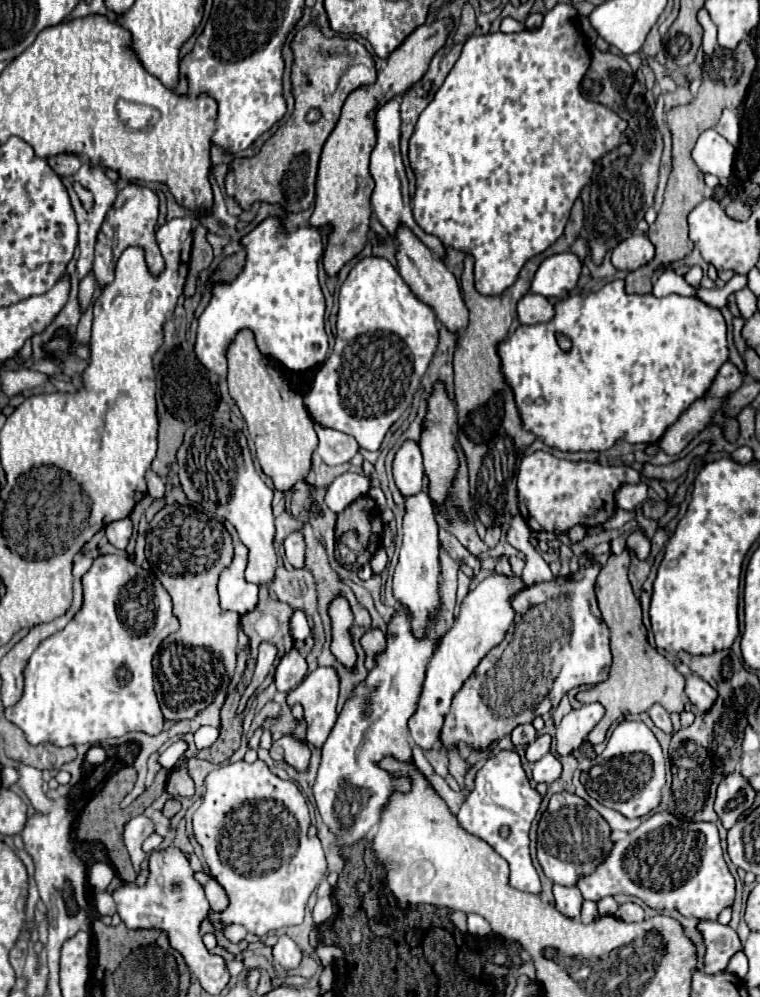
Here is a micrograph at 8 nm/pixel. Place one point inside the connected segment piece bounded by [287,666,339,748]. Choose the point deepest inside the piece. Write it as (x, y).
(318, 693)

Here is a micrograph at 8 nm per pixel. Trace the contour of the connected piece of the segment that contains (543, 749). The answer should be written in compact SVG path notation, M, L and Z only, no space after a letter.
M547 734L537 736L537 738L527 746L525 758L527 758L529 762L537 762L539 758L543 758L543 756L549 752L549 748L551 748L551 736L547 736Z

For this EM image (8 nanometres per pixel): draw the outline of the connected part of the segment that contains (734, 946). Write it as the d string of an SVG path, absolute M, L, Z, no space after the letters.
M699 922L699 930L705 938L705 974L719 974L725 970L729 958L741 950L741 940L737 932L719 922Z

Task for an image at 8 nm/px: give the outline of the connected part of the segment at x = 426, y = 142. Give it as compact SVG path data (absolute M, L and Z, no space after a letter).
M557 4L555 8L551 8L545 14L545 20L543 20L541 28L537 28L537 30L525 28L515 34L491 32L485 36L467 38L459 60L451 68L443 86L437 90L435 98L421 112L421 116L415 124L415 132L409 140L409 162L415 172L415 182L417 182L417 190L411 200L415 222L425 232L437 236L445 248L455 248L455 250L471 254L475 258L475 288L483 296L503 294L517 280L523 264L529 258L533 258L535 254L541 254L543 250L547 250L563 234L563 228L569 220L569 212L571 212L575 200L581 196L583 188L589 184L589 178L595 170L595 162L601 156L609 154L613 148L619 148L621 144L629 142L629 138L625 134L627 122L617 112L611 112L611 108L603 108L603 104L585 100L579 92L581 78L587 74L587 68L591 66L591 48L587 44L587 38L581 32L581 28L577 26L577 16L579 14L573 6Z

